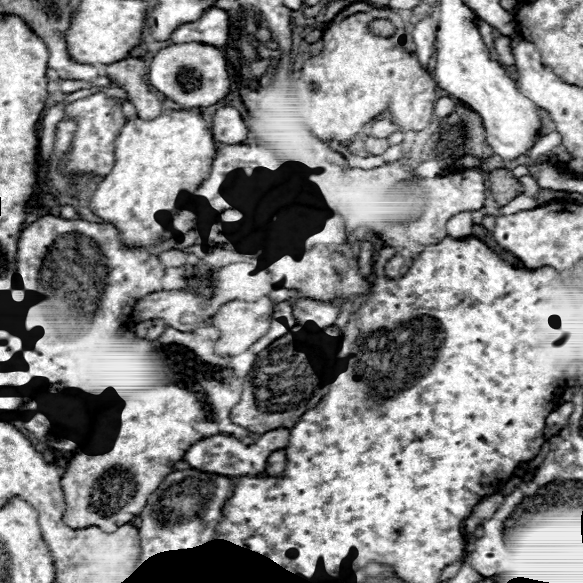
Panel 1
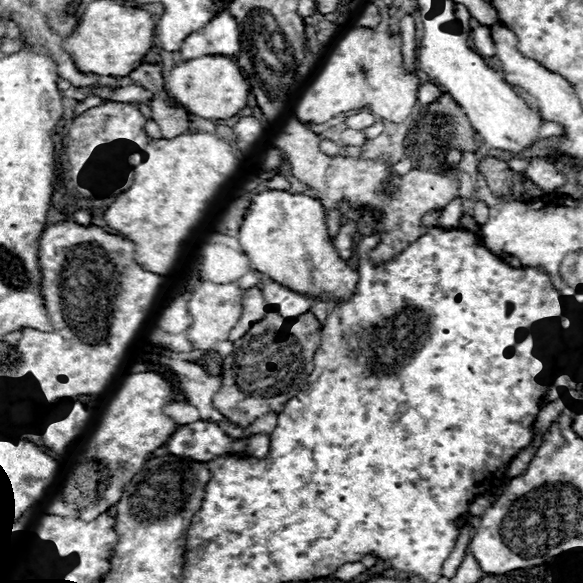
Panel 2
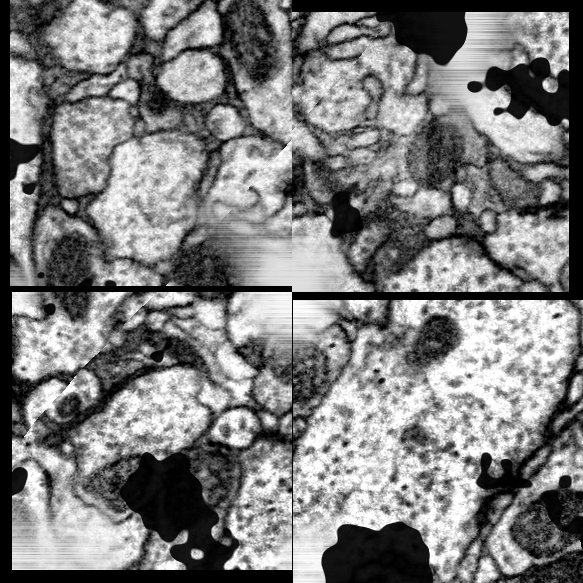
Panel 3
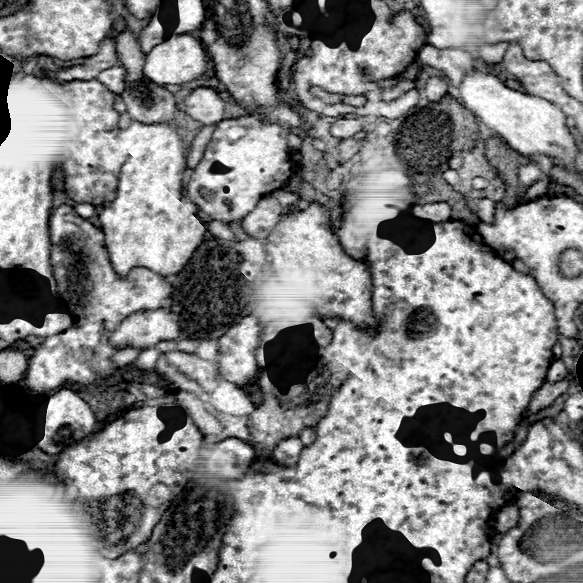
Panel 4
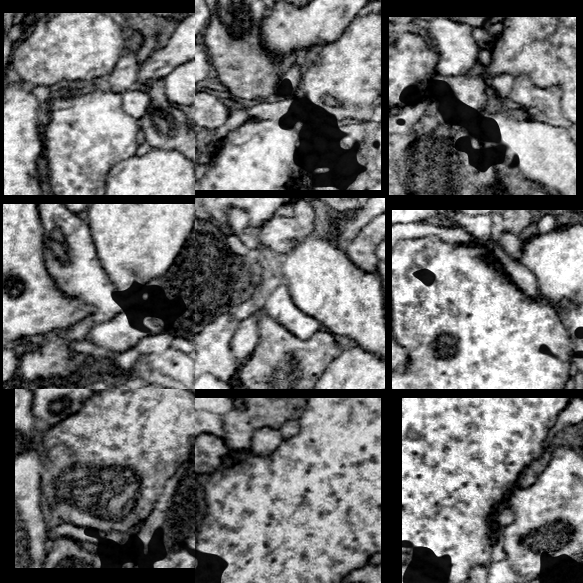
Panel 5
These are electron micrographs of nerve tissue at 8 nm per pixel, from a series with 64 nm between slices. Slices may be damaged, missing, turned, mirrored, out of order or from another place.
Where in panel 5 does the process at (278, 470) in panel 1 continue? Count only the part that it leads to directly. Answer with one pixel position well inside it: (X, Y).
(266, 440)

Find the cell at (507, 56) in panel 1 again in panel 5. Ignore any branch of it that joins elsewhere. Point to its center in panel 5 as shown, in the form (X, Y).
(501, 83)

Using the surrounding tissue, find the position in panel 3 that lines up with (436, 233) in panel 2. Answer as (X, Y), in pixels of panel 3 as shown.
(442, 245)

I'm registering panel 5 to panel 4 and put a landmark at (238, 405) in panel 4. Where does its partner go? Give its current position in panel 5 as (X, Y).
(216, 403)

